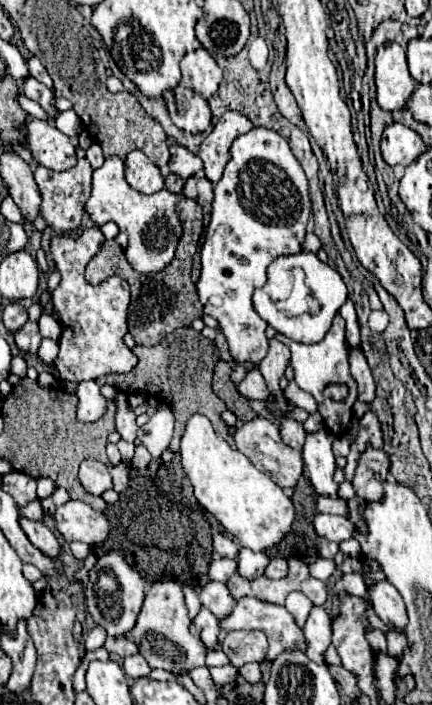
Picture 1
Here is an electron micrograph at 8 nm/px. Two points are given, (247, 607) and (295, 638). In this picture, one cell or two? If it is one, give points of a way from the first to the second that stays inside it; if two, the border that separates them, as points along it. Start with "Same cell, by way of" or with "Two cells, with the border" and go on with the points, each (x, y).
Same cell, by way of (276, 613)

